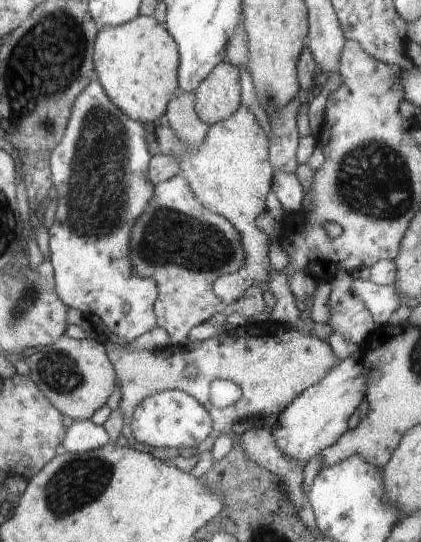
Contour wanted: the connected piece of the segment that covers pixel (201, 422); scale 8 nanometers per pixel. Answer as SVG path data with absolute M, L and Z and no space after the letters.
M163 391L145 398L133 413L131 430L143 446L173 450L193 450L203 444L212 429L212 418L205 407L185 391Z

